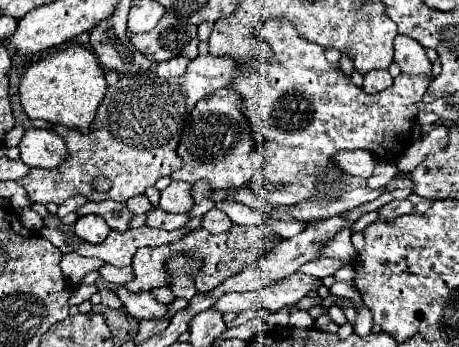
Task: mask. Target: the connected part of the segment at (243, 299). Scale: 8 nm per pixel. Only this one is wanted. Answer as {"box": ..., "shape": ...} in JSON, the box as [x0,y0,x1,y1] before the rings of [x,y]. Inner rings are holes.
{"box":[216,273,320,311],"shape":[[[294,273],[272,287],[264,287],[258,291],[242,291],[242,293],[228,293],[216,301],[218,311],[246,311],[246,309],[268,309],[280,311],[282,307],[298,303],[310,291],[316,291],[320,283],[304,273]]]}

